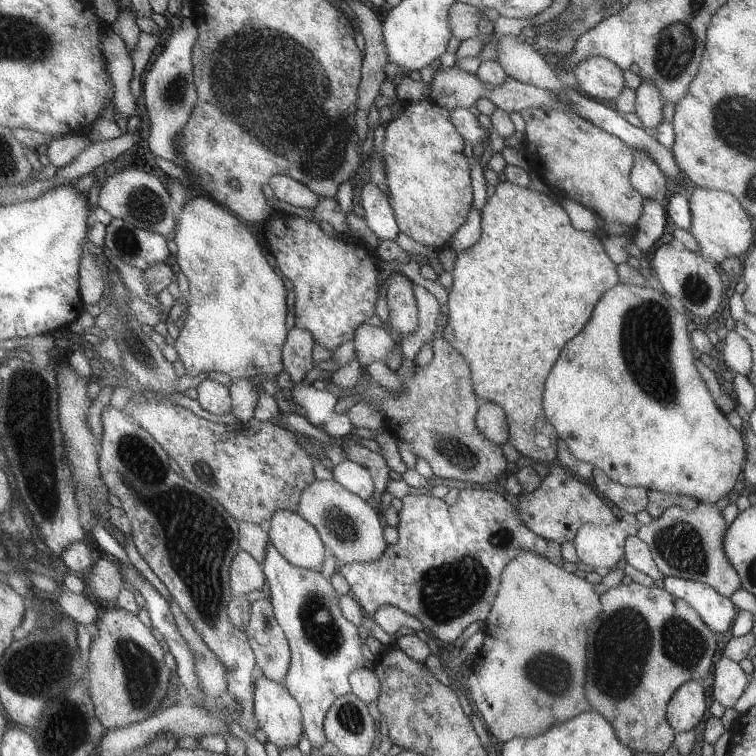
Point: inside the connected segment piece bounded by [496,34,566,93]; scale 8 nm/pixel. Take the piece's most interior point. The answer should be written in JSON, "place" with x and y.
{"place":[519,59]}

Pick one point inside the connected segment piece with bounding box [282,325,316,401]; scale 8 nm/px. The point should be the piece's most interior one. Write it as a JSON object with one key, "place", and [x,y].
{"place":[297,355]}

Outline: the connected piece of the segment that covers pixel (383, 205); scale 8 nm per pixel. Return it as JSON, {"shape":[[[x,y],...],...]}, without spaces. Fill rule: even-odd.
{"shape":[[[366,183],[360,194],[364,218],[380,241],[395,240],[401,232],[387,194],[374,183]]]}

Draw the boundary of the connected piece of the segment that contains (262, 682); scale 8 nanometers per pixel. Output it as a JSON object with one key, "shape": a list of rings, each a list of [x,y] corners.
{"shape":[[[264,675],[259,677],[256,690],[253,690],[253,710],[259,728],[264,730],[268,741],[276,744],[280,751],[296,748],[300,744],[305,730],[301,705],[284,684],[274,682],[273,679],[266,678]]]}

